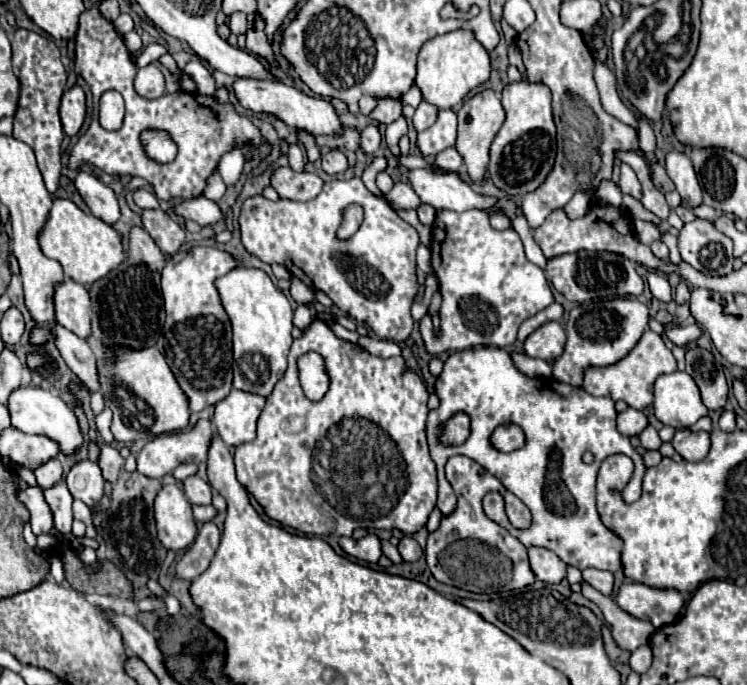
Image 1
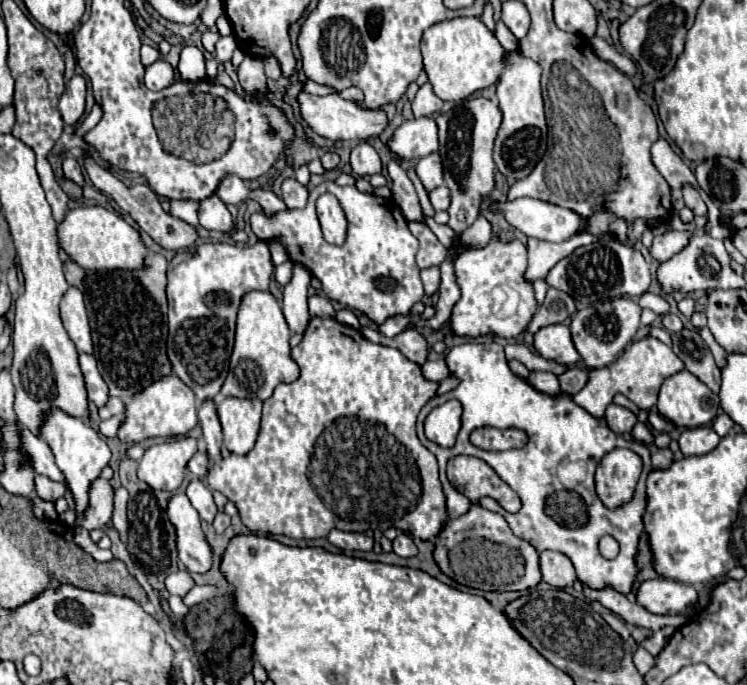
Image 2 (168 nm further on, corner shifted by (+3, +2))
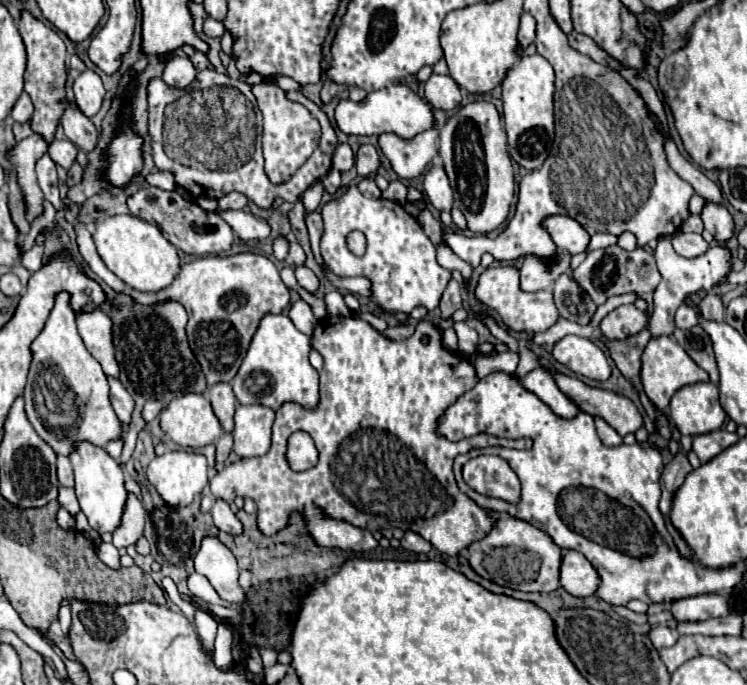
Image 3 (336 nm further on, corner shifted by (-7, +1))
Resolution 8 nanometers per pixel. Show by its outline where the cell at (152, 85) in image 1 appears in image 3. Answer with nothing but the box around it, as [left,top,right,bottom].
[162,55,196,89]

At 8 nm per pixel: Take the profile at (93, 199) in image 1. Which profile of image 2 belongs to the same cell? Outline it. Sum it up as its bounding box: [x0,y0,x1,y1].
[62,156,84,186]

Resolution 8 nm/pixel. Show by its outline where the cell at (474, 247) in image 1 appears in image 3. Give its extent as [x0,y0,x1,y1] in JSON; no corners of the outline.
[476,265,558,333]

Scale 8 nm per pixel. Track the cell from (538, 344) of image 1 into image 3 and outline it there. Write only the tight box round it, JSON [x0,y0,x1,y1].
[552,335,610,381]

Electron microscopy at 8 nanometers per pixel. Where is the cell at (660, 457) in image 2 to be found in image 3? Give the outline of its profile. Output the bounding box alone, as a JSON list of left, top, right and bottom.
[660,449,692,515]

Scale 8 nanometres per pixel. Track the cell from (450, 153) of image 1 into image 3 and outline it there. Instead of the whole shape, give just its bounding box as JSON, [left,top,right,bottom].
[424,163,452,211]

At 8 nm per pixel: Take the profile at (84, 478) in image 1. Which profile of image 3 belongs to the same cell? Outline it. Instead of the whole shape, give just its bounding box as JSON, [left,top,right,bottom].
[112,491,144,549]

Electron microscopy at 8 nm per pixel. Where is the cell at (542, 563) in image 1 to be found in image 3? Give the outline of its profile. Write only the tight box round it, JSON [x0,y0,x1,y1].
[560,551,598,597]

